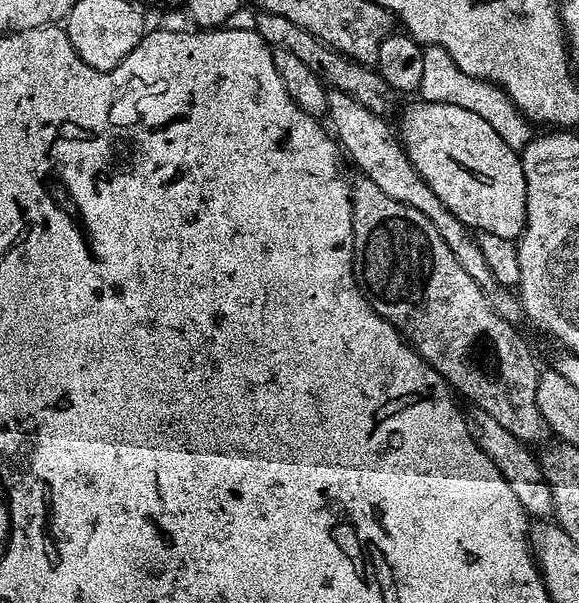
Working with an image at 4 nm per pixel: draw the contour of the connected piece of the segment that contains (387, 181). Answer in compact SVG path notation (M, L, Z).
M332 90L327 95L329 125L332 130L333 128L335 130L333 133L339 147L345 152L345 155L347 152L358 166L358 172L368 180L372 180L372 184L376 184L376 188L380 188L380 192L384 192L384 196L392 196L392 200L400 200L400 204L408 204L408 208L416 208L416 212L426 216L436 228L436 232L440 232L444 244L452 250L452 256L456 256L456 260L460 262L460 268L464 268L464 272L468 272L468 276L472 276L472 280L476 280L476 284L480 284L480 288L489 298L494 311L504 320L513 324L517 323L517 318L523 317L521 301L507 287L501 286L493 278L475 235L459 218L452 216L452 212L448 212L448 208L444 208L444 204L440 204L440 198L424 184L421 176L408 160L401 143L392 133L391 123L389 126L383 115L374 114L370 109L363 108L358 101L346 93Z

